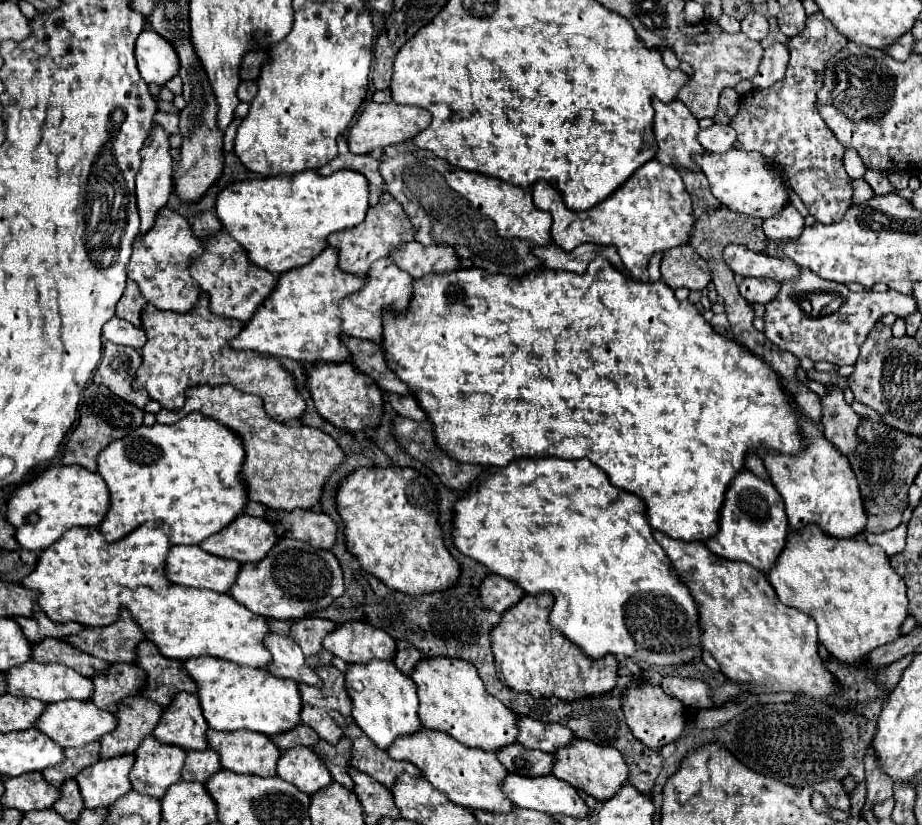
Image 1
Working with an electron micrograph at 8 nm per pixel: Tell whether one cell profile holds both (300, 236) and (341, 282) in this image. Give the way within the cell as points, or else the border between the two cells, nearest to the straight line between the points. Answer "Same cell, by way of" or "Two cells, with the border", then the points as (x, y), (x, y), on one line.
Two cells, with the border (278, 276), (312, 263), (313, 259), (316, 259), (317, 255), (320, 255), (328, 245)

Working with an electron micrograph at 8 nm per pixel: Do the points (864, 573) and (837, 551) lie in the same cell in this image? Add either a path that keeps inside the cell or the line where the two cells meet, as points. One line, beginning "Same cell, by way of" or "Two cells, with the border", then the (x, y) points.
Same cell, by way of (845, 559)

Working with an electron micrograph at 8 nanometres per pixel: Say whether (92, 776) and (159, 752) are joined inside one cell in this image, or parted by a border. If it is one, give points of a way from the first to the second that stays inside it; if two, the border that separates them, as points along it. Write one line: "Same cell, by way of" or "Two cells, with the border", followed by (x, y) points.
Two cells, with the border (133, 790), (130, 772), (135, 764), (135, 754)

